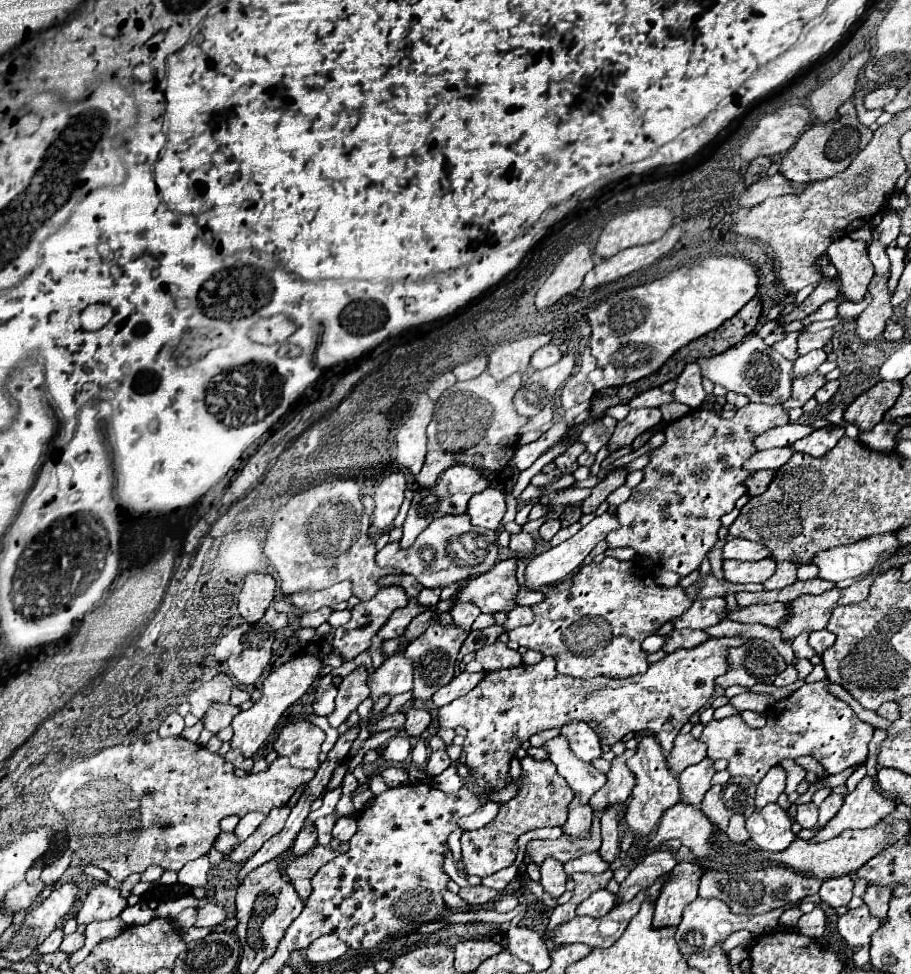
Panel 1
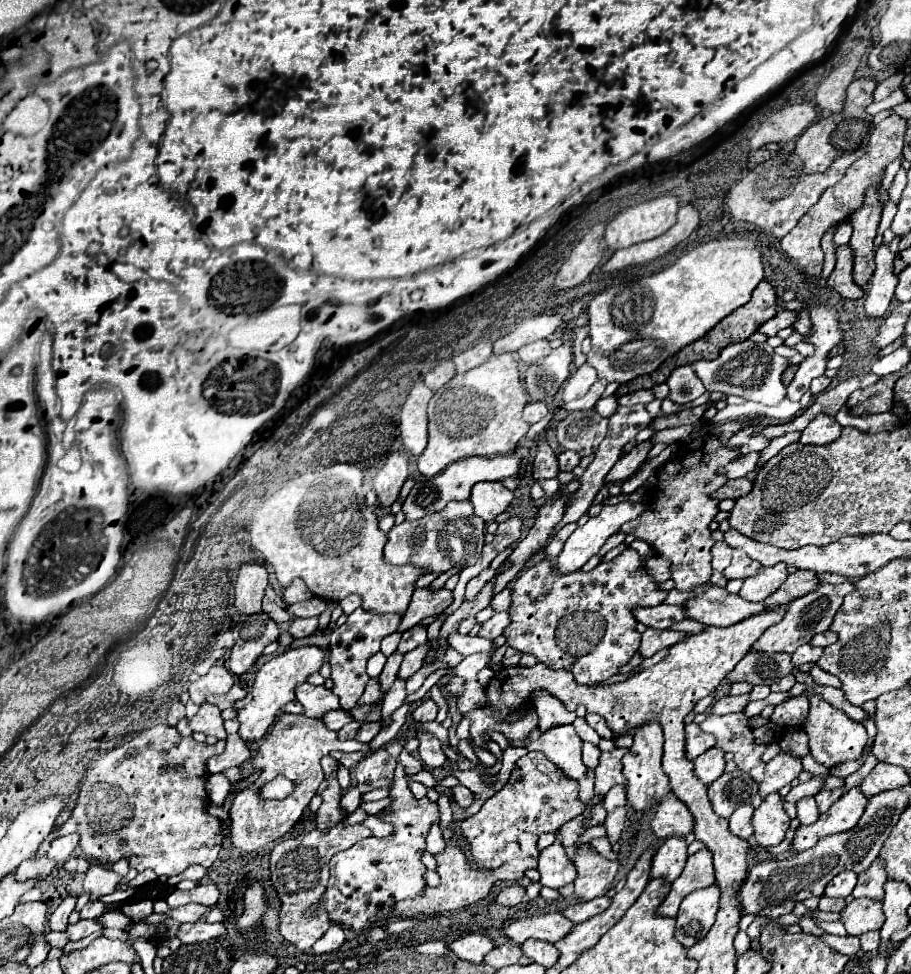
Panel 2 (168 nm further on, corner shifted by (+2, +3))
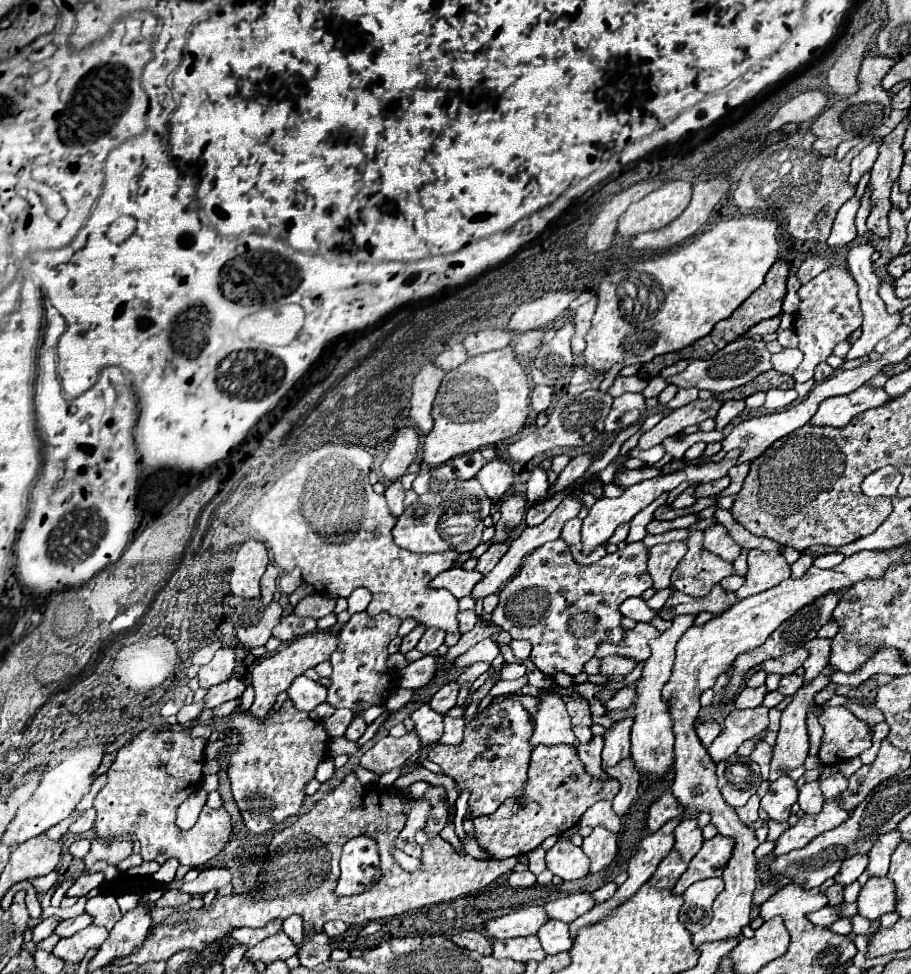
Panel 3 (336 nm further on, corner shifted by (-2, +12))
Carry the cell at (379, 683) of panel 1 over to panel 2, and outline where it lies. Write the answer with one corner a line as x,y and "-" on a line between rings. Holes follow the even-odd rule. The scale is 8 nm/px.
423,644
423,646
417,646
415,650
411,650
411,652
407,652
405,656
403,656
403,664
401,664
401,668
399,668
399,674
397,674
397,678
401,678
401,680
407,680
409,676
413,676
421,666
423,666
423,658
425,658
425,652
427,652
427,644

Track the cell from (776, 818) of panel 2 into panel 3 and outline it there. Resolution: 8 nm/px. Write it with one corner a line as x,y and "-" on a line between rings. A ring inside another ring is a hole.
785,775
771,783
767,795
761,799
761,807
769,813
773,821
787,821
791,815
791,805
797,801
797,785

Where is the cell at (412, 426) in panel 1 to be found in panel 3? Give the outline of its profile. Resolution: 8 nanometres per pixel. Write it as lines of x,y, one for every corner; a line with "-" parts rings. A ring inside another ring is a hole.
433,363
425,365
413,381
413,397
411,397
411,419
417,425
419,433
427,435
433,427
433,417
431,417
431,405
437,395
439,383
445,377
445,371
441,367
435,367

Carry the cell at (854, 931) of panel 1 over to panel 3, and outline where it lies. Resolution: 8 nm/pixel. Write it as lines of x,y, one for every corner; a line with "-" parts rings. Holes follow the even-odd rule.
871,877
857,897
859,915
869,921
879,919
883,913
895,911
895,903
895,885
889,877

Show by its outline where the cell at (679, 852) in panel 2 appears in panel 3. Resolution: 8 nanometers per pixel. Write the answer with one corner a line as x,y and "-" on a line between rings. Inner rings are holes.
683,819
681,825
675,829
675,849
681,853
683,861
689,863
701,849
703,835
701,827
697,825
697,819

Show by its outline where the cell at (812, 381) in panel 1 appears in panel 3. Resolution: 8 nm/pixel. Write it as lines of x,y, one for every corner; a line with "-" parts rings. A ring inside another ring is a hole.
847,263
829,267
827,271
823,271
821,275
817,275
809,283
805,283
797,291
797,295
799,295
801,303
799,303
797,317
793,321
793,329
799,337
797,349
805,357
803,357
801,365
795,369
793,379
795,379
795,383
805,383
813,377
813,369
833,353
833,347
837,343
845,341
851,335
851,331
861,327
863,313
859,307
861,303
857,297
857,283
853,281

